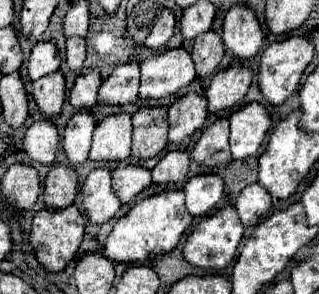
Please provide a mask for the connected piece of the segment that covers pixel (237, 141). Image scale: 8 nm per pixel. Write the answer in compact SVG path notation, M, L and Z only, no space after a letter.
M252 101L252 103L236 109L230 115L232 159L242 161L242 159L256 155L270 125L272 125L270 111L258 101Z

